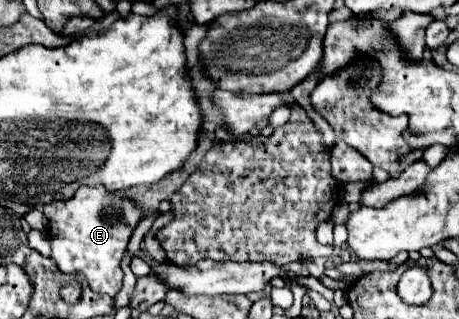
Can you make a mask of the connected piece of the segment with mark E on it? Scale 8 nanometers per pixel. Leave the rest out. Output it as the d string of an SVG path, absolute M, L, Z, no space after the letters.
M80 187L72 199L52 201L44 205L48 217L48 235L52 241L52 259L66 275L84 275L94 293L114 297L122 287L122 259L134 227L142 219L142 207L104 187Z

